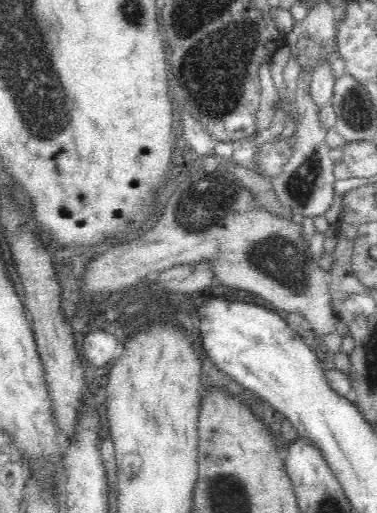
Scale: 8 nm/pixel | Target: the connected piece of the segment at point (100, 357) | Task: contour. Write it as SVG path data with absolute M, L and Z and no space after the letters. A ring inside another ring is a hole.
M96 328L94 333L88 333L82 342L84 359L96 368L104 368L112 359L116 359L120 352L119 342L111 330Z

